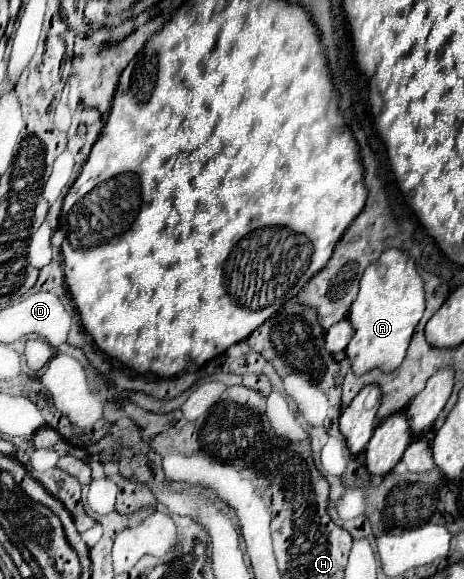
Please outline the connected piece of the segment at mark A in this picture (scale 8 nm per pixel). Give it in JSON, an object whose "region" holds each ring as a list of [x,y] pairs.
{"region":[[[399,248],[383,250],[383,254],[365,268],[357,298],[349,310],[349,322],[353,324],[355,334],[345,350],[355,374],[365,374],[373,368],[389,372],[403,362],[409,340],[425,310],[423,286],[425,284],[415,268],[415,260],[409,252]]]}

